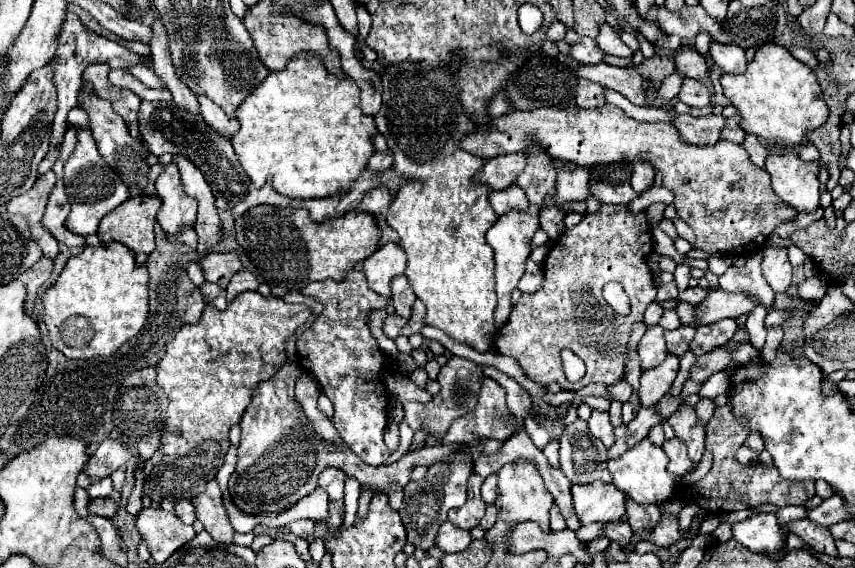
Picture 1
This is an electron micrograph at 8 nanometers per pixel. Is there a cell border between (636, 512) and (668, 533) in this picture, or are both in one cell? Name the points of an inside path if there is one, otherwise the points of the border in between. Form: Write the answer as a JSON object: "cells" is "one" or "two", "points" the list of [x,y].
{"cells":"two","points":[[633,534],[643,535],[644,533],[653,531],[660,524],[662,509]]}

